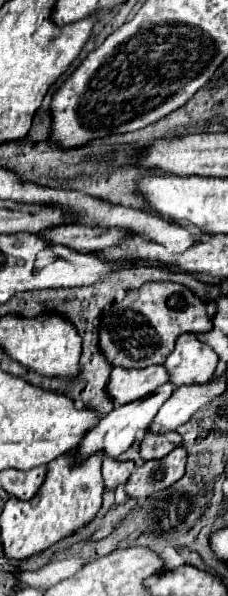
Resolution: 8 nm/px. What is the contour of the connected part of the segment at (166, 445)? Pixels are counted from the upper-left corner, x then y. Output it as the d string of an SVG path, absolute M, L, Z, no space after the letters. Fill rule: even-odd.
M166 432L166 434L146 434L144 440L140 442L140 456L142 460L158 460L164 458L166 454L170 454L170 450L174 450L176 446L182 444L182 438L178 432Z

